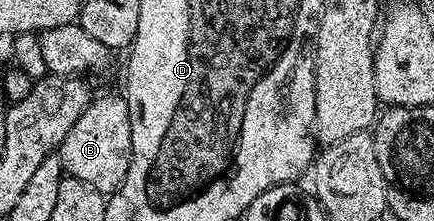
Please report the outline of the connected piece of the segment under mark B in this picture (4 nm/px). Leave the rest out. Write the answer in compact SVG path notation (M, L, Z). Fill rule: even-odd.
M126 96L92 100L65 135L63 144L57 149L57 156L63 163L66 176L93 183L93 187L105 195L114 193L125 179L131 162L131 120Z

